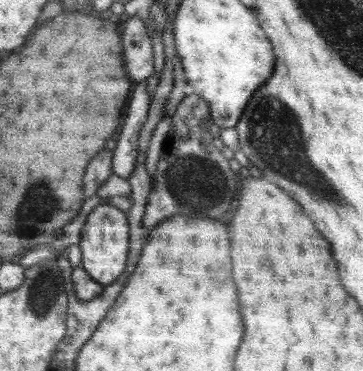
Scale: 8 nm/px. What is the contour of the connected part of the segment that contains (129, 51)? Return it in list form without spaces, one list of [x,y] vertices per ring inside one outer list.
[[[135,17],[122,21],[123,62],[129,78],[136,83],[154,74],[154,54],[151,37],[145,23]]]

